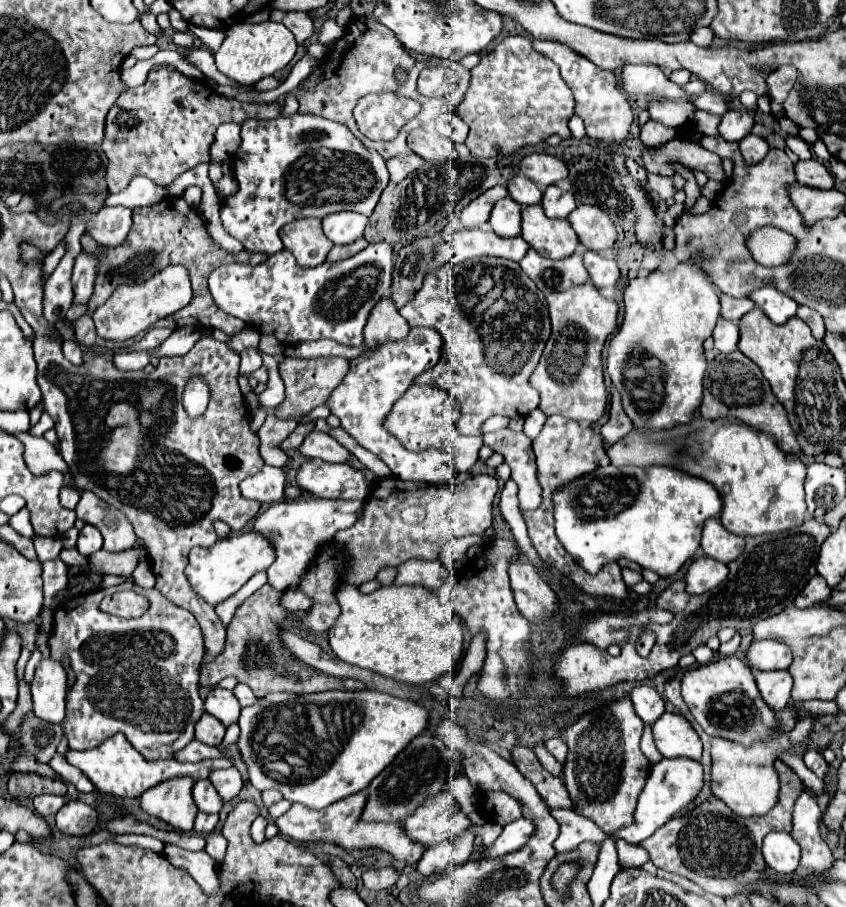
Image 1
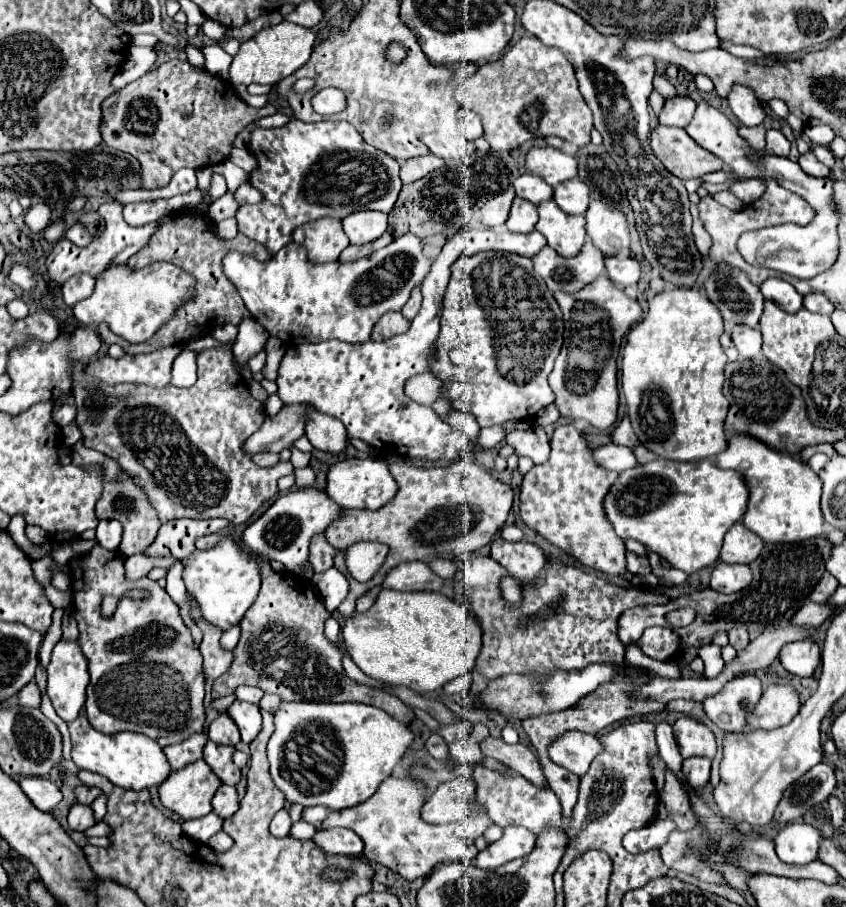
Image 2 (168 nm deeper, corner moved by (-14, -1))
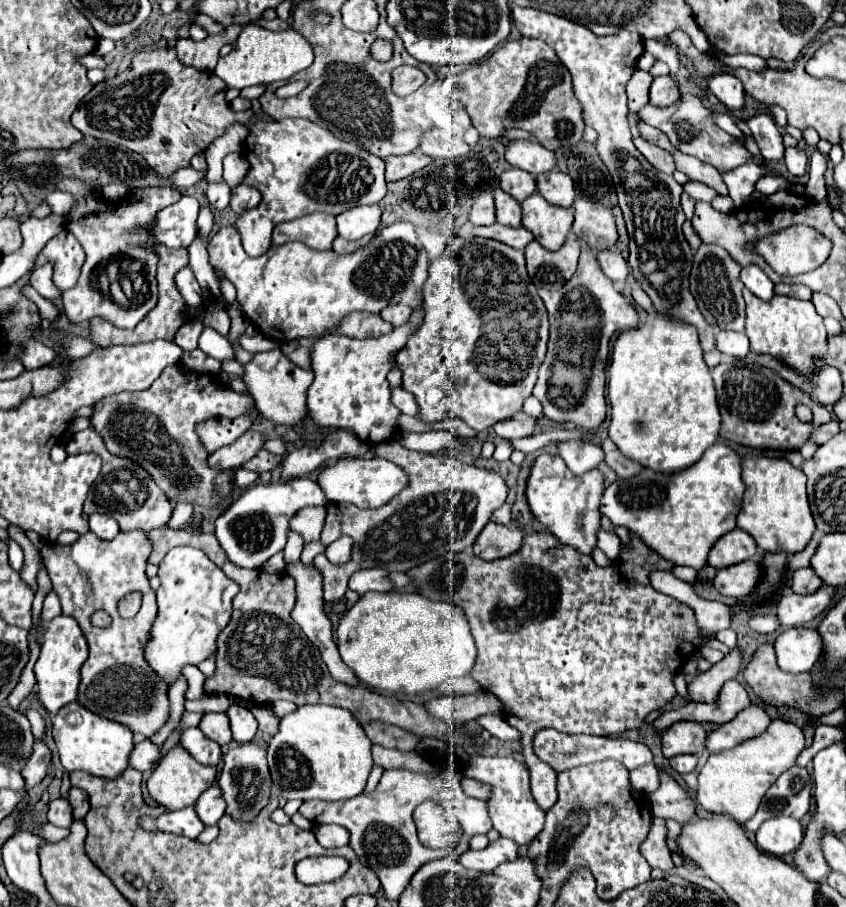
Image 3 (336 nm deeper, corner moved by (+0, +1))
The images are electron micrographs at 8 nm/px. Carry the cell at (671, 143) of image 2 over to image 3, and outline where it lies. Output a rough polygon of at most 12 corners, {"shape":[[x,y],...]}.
{"shape":[[634,138],[634,146],[654,168],[674,172],[670,152]]}

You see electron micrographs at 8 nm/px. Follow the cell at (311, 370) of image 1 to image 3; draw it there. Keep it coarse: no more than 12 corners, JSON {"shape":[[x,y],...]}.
{"shape":[[248,430],[208,456],[214,470],[236,470],[264,444]]}

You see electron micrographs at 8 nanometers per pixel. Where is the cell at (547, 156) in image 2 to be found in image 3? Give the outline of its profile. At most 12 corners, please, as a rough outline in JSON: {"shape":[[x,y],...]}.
{"shape":[[534,140],[506,142],[504,158],[532,176],[556,168],[554,152]]}

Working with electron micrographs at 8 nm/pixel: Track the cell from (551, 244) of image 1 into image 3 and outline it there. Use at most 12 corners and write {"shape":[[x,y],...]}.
{"shape":[[540,192],[522,202],[522,226],[546,250],[564,244],[574,220]]}

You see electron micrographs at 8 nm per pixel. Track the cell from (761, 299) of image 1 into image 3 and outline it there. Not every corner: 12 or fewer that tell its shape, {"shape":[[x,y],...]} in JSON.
{"shape":[[742,268],[740,278],[752,294],[770,300],[774,284],[760,268]]}

